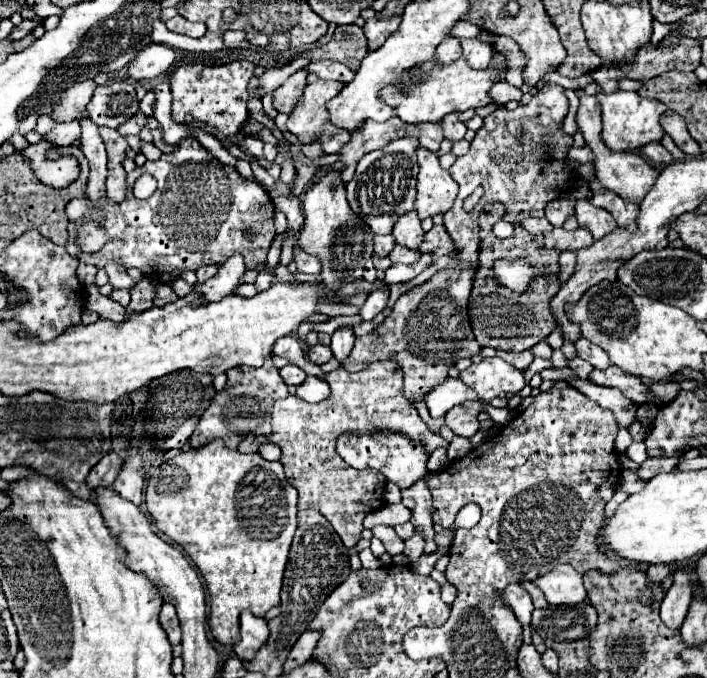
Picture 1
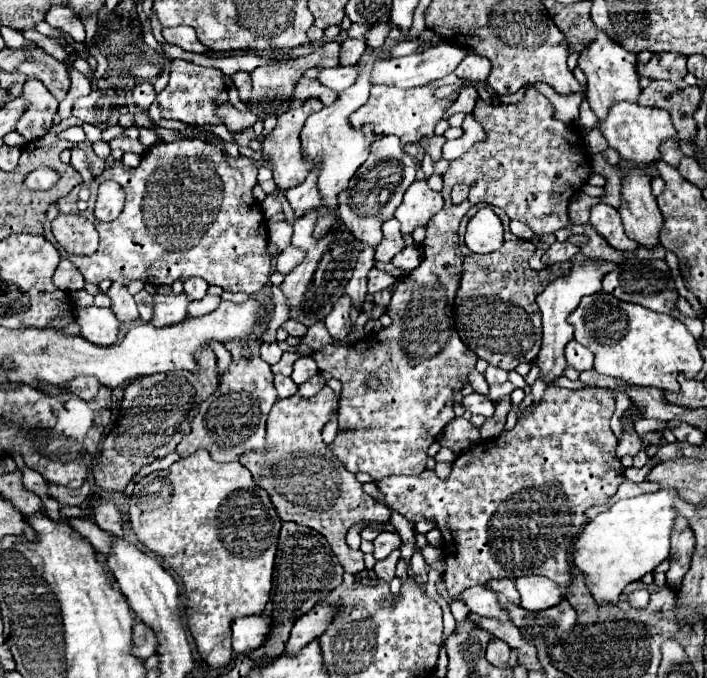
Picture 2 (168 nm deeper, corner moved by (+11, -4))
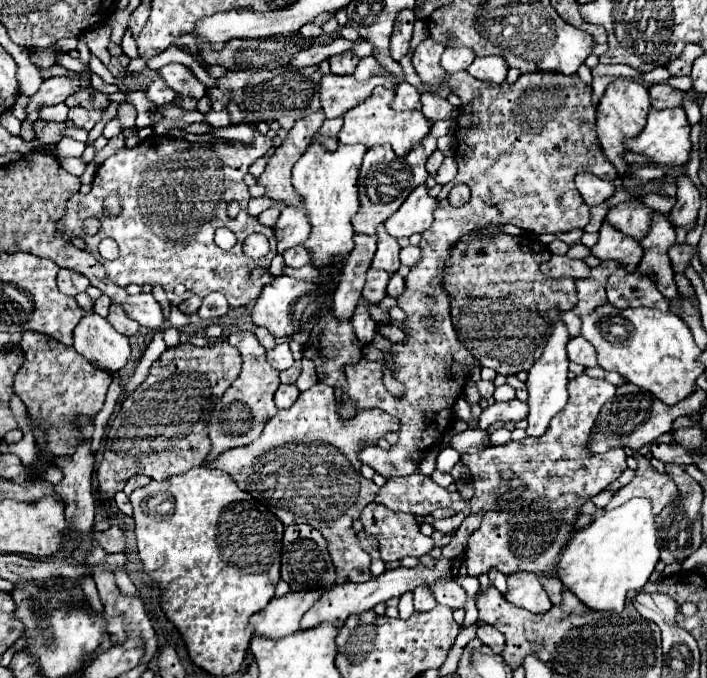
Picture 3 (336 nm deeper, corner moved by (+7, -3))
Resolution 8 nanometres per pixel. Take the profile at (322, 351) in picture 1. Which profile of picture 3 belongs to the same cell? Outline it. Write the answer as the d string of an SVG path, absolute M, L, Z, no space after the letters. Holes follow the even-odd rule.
M304 357L304 359L302 359L302 373L300 373L298 381L296 381L296 387L298 387L300 391L306 391L306 389L310 389L314 383L318 383L318 375L316 375L314 363Z

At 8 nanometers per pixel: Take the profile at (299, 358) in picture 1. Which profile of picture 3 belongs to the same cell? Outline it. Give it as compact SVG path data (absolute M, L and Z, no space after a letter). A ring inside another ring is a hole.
M288 343L276 345L274 349L266 351L266 359L268 359L268 363L270 363L276 371L284 371L284 369L292 367L292 363L294 363L294 357L292 357L292 353L290 353L290 349L288 349Z

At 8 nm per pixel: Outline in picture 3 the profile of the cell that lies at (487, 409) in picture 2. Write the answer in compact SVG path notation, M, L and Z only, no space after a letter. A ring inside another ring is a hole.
M514 399L514 401L508 401L508 403L494 403L494 405L488 405L482 415L480 415L480 427L482 429L488 429L488 425L492 425L494 421L520 421L528 415L528 405Z

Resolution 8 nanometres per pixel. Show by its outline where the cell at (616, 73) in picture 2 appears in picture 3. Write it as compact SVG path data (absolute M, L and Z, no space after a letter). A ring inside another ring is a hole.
M616 77L608 87L604 97L600 99L598 111L596 111L596 125L598 125L598 141L602 145L602 151L606 155L606 159L618 169L620 175L624 175L628 171L628 165L622 161L622 153L626 151L622 141L628 137L634 137L642 131L644 123L646 123L646 115L648 115L648 107L650 107L650 97L648 97L648 89L628 77Z

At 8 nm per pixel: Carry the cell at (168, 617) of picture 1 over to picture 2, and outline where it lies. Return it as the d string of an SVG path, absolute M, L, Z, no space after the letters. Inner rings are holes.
M136 620L132 628L132 656L146 660L152 654L156 654L156 634L142 620Z

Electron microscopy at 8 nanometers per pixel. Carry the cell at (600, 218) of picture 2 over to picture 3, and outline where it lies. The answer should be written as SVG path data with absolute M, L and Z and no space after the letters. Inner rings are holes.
M608 221L602 223L598 235L600 235L598 243L592 247L592 253L598 259L604 259L604 261L614 259L628 269L638 267L638 263L644 255L644 249L636 239L632 239L630 235L624 235L620 229L608 225Z

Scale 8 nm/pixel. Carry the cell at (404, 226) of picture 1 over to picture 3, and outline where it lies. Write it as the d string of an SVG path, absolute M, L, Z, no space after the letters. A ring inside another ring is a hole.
M384 225L378 227L376 231L378 235L378 251L374 255L374 261L372 261L372 267L374 269L384 269L388 271L390 275L398 271L400 267L400 259L398 259L398 251L400 251L400 245L396 243L396 239L392 235L386 233Z

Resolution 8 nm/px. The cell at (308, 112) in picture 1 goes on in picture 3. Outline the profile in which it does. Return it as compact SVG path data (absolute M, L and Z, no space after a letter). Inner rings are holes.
M314 111L306 115L304 119L298 119L294 127L288 131L288 137L282 141L282 145L276 149L276 153L270 157L266 171L260 177L260 185L266 187L266 195L272 199L280 199L286 205L292 207L302 207L304 199L300 193L292 187L292 177L290 169L292 165L300 159L300 155L306 151L312 133L322 125L324 121L324 111Z

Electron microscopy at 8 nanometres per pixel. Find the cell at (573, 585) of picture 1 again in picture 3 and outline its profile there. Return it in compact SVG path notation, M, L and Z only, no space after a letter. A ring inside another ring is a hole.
M518 571L508 575L508 593L504 595L516 607L528 609L532 613L544 613L552 607L542 583L534 573Z

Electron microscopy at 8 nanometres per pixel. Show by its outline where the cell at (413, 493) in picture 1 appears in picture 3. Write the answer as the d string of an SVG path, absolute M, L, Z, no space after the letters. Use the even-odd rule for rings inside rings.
M420 585L414 589L414 609L416 611L430 611L432 607L436 607L436 599L432 599L432 591L430 585Z

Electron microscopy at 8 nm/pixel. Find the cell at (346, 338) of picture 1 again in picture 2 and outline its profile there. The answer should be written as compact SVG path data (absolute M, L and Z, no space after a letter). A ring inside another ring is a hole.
M344 294L332 308L332 312L324 318L324 324L330 332L330 336L334 340L344 340L346 334L350 332L350 308L352 308L352 302L350 302L350 296Z

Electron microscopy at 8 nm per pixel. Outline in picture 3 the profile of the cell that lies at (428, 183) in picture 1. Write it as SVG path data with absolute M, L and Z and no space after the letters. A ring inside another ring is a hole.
M420 185L408 199L402 203L400 211L392 213L390 219L386 219L384 227L392 237L410 237L412 233L422 233L432 225L432 213L438 207L438 199L428 195L428 187Z

